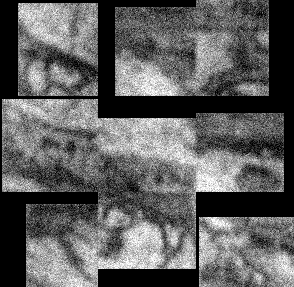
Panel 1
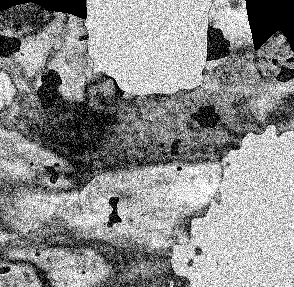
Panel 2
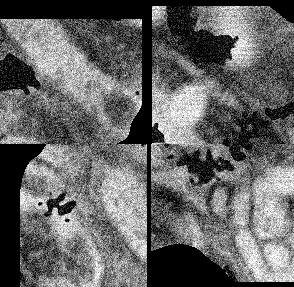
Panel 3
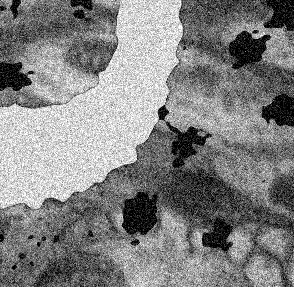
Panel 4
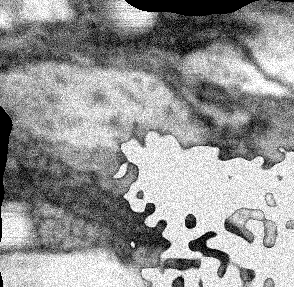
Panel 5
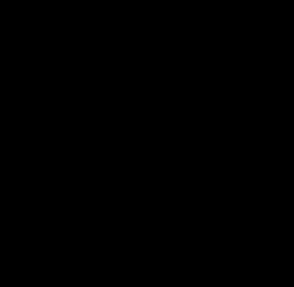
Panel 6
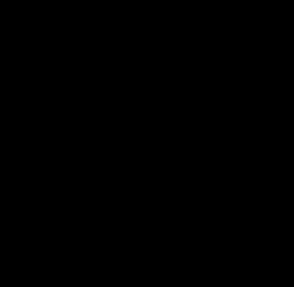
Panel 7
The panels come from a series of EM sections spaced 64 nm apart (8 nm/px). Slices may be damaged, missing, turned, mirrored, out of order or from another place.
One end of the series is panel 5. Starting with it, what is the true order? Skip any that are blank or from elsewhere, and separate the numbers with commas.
5, 1, 2, 4, 3

